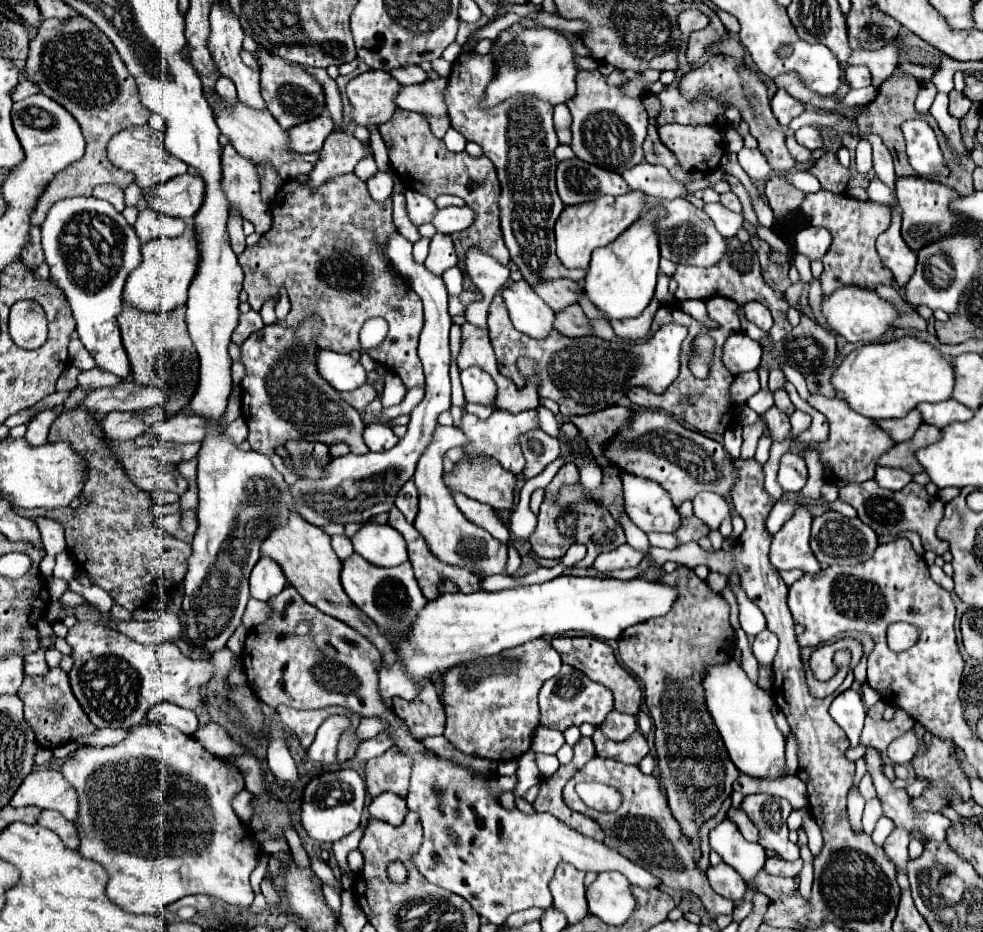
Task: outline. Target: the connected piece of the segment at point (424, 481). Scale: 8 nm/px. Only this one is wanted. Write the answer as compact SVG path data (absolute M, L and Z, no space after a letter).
M442 425L436 427L432 445L428 445L424 455L420 457L420 461L416 465L416 473L414 473L414 481L416 481L418 493L420 493L420 511L414 521L414 527L424 537L426 545L430 547L430 553L436 559L442 559L442 563L458 565L472 573L482 573L484 577L498 575L498 573L504 573L504 569L506 569L506 561L508 561L506 545L502 545L498 539L494 539L482 527L470 523L464 517L464 513L458 509L450 489L442 481L442 455L450 447L458 447L458 445L470 445L470 439L460 429L442 427Z

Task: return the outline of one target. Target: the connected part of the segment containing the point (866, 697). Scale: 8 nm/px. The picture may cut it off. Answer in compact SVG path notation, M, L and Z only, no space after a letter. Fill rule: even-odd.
M864 683L861 687L861 690L864 704L868 709L873 707L874 704L882 698L882 694L870 687L868 683Z

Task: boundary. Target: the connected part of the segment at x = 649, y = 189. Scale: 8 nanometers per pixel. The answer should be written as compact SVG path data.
M644 161L624 171L622 177L630 185L630 189L638 189L656 199L678 199L690 195L686 183L678 183L662 165L652 165Z

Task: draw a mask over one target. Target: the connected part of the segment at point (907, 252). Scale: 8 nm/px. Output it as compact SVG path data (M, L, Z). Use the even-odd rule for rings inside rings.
M892 205L892 223L888 227L886 233L882 233L878 237L878 255L882 259L882 263L894 273L894 281L898 283L898 287L904 287L910 277L914 275L916 269L916 253L904 243L902 235L900 235L900 223L902 223L902 215L898 205Z

